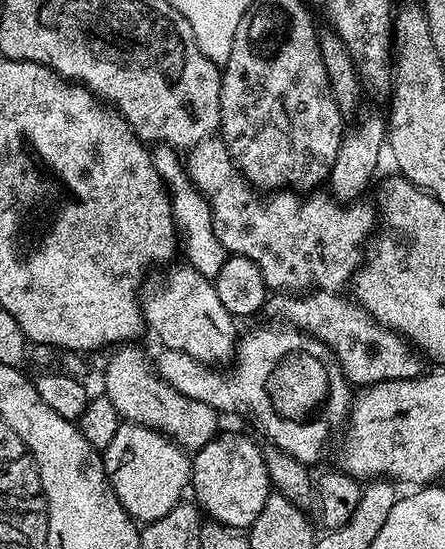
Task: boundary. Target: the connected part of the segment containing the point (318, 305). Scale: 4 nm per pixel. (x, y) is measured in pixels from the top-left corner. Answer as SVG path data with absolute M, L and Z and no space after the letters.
M316 291L301 296L294 311L293 326L321 339L325 347L334 352L336 362L351 384L359 388L373 383L415 379L423 374L423 356L414 344L397 335L392 329L380 325L364 308L349 298L338 299L333 291Z

